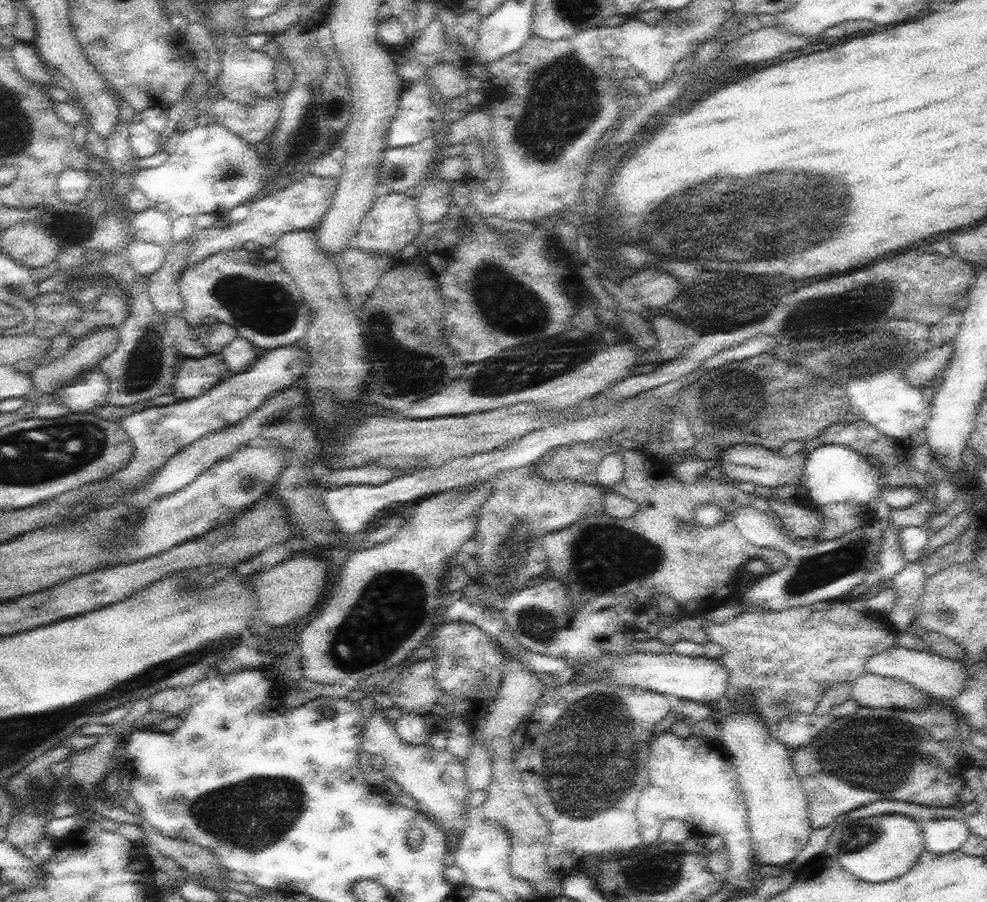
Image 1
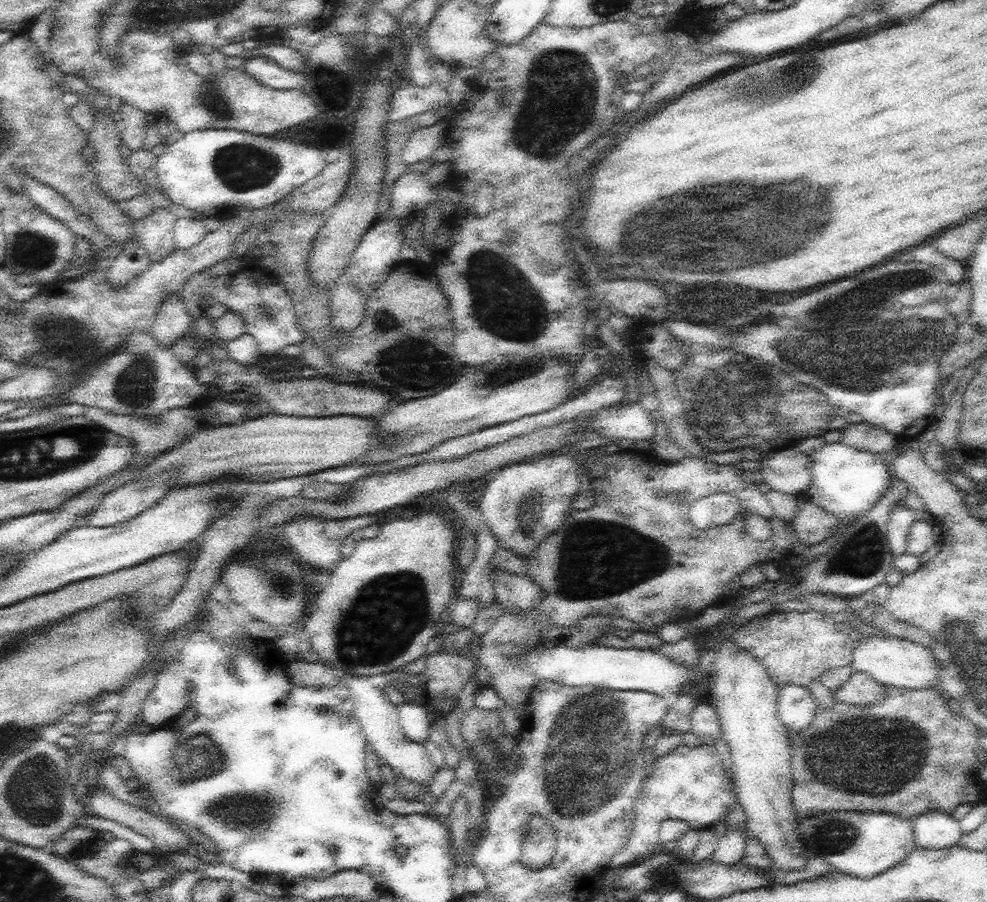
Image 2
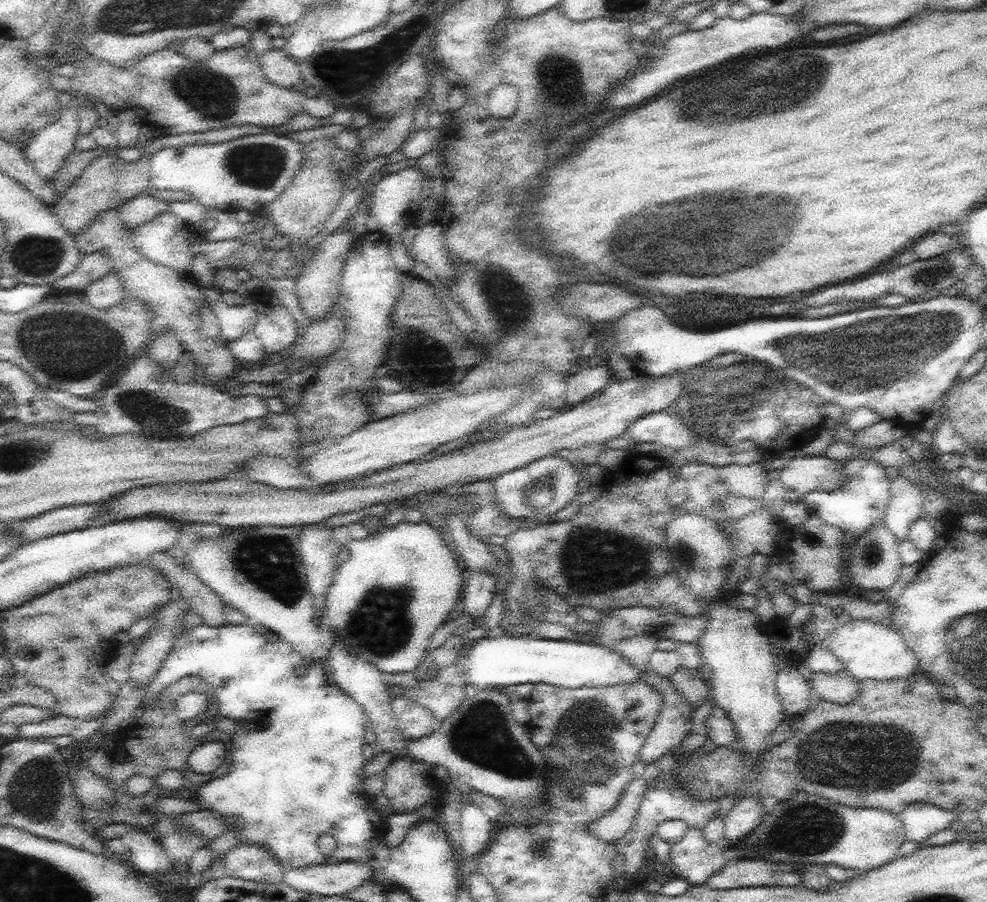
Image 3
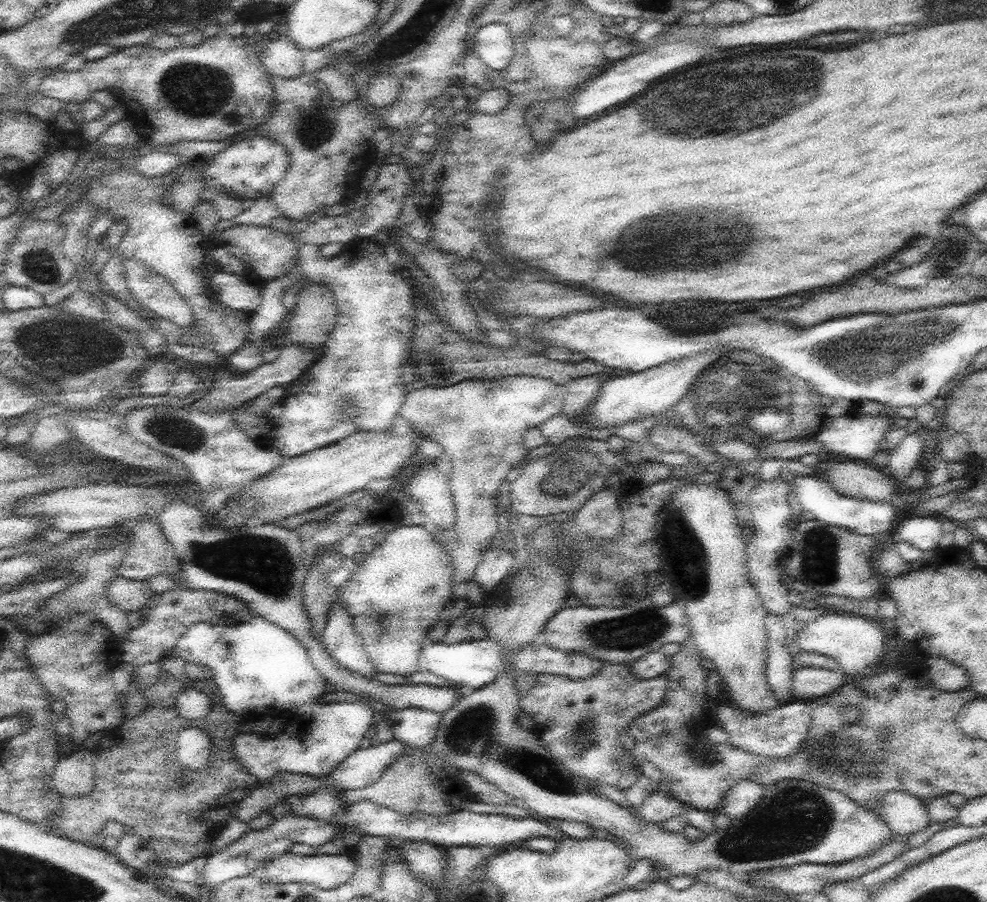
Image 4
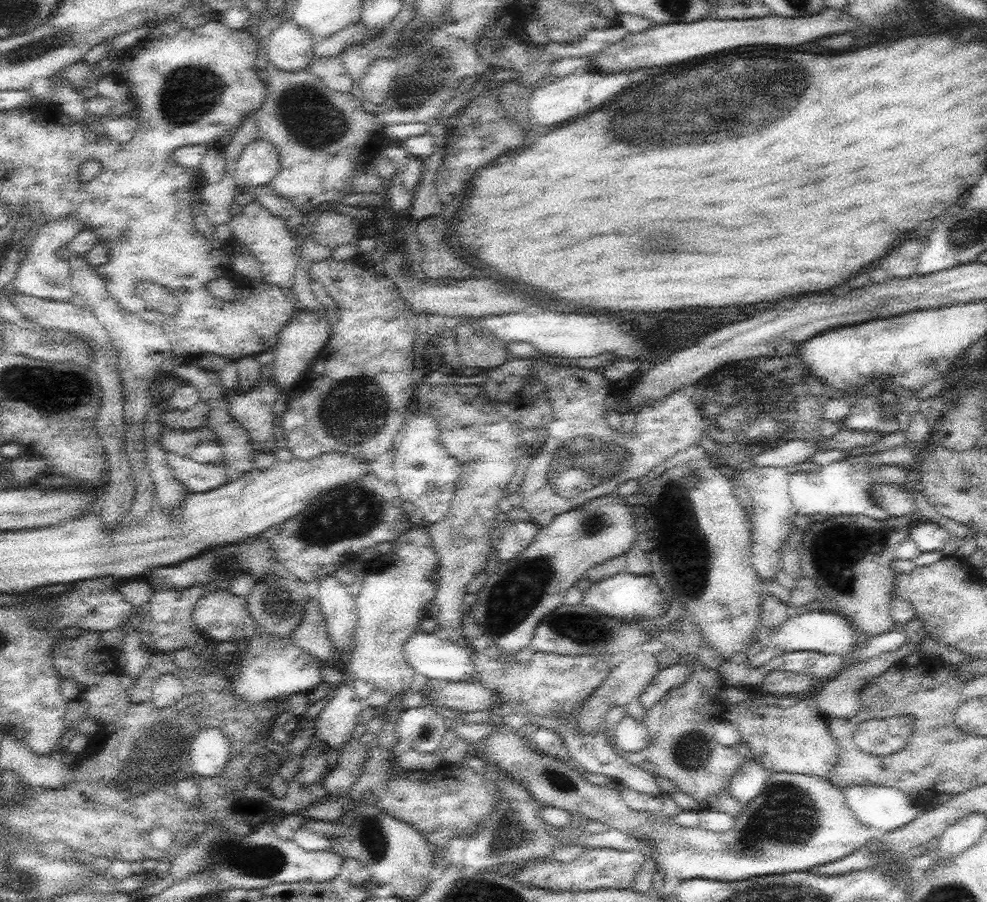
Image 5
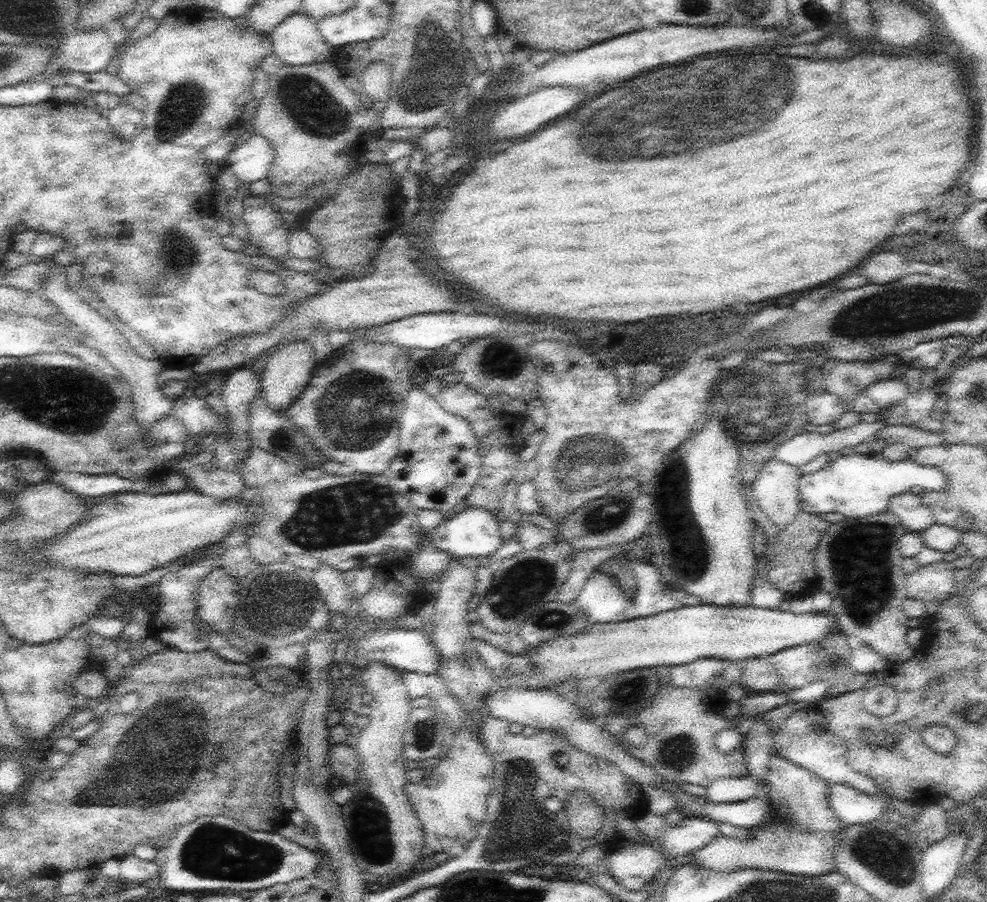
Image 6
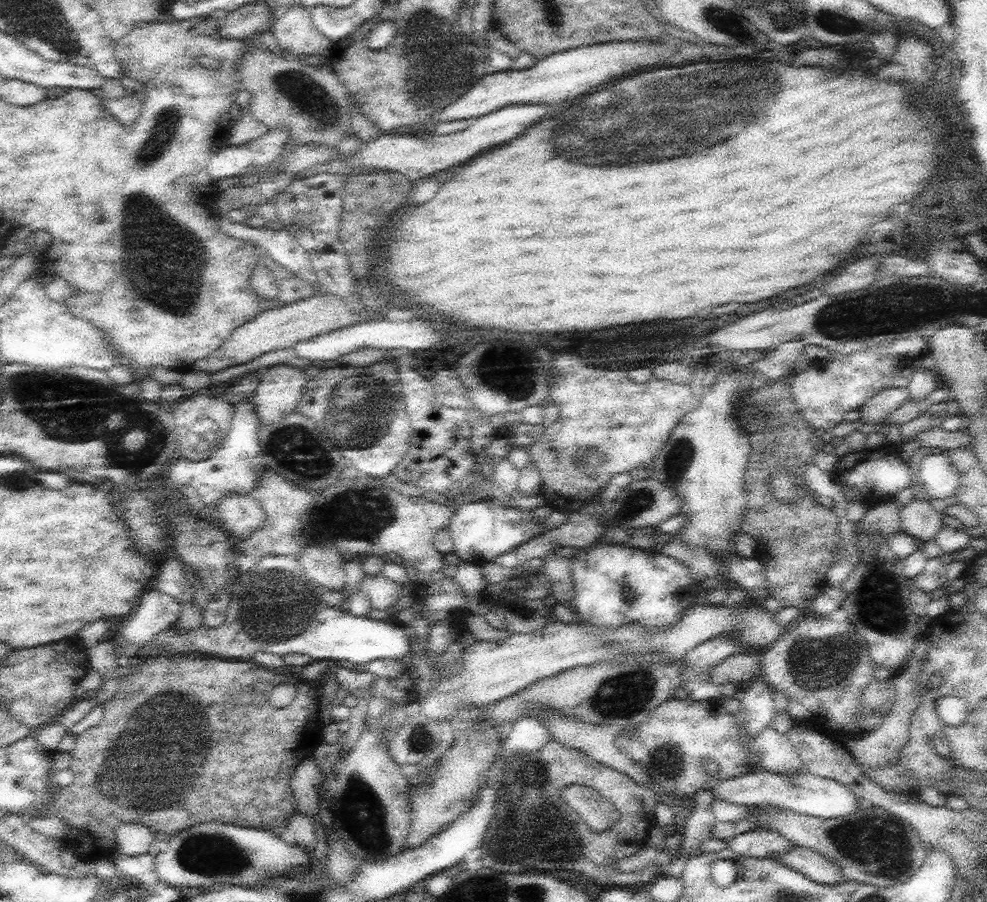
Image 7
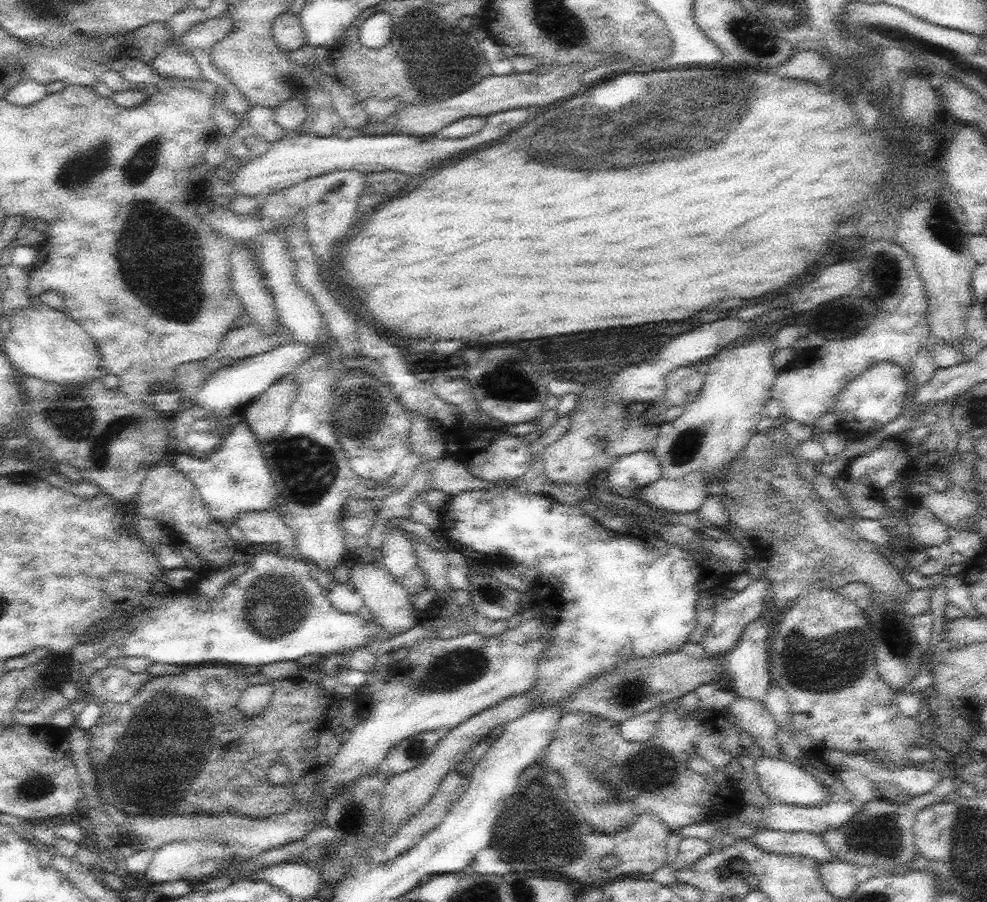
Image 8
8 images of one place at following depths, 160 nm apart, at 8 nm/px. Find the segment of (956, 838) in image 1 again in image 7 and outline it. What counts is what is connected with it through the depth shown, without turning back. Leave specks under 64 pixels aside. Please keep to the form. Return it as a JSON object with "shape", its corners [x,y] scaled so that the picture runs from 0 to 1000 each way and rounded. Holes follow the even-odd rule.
{"shape":[[[767,849],[766,855],[730,865],[722,875],[724,885],[754,894],[791,894],[799,896],[806,902],[829,905],[835,909],[851,907],[867,900],[871,892],[870,884],[852,867],[821,858],[814,854],[807,860],[782,858]]]}

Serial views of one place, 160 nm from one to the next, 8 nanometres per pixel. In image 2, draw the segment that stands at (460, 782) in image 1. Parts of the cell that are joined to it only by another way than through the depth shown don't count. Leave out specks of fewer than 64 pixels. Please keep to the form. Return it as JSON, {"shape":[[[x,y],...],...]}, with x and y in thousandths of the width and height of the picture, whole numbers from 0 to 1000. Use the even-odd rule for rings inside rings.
{"shape":[[[348,746],[343,751],[343,756],[352,761],[355,769],[357,769],[357,774],[359,774],[361,795],[365,798],[372,824],[379,829],[381,837],[383,837],[387,845],[395,848],[401,858],[415,867],[430,871],[432,877],[434,877],[437,867],[442,863],[445,851],[437,843],[430,825],[418,823],[409,813],[404,794],[404,783],[400,783],[395,778],[393,772],[389,769],[389,765],[381,763],[373,752]]]}

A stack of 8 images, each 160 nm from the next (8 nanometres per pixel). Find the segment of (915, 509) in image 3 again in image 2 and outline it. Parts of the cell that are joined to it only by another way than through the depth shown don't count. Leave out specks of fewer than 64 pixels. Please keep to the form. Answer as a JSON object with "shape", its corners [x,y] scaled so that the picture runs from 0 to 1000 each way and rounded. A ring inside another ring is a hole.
{"shape":[[[915,557],[904,564],[900,578],[900,596],[906,621],[919,612],[919,599],[924,582],[929,578],[928,565],[922,564]]]}

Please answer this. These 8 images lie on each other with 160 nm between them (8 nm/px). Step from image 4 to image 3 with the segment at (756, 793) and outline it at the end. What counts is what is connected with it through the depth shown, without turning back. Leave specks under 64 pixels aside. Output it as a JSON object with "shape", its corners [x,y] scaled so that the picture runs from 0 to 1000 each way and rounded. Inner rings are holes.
{"shape":[[[748,884],[747,888],[748,890],[734,907],[735,925],[729,935],[735,943],[738,942],[738,938],[746,938],[751,931],[764,924],[777,895],[769,884]]]}

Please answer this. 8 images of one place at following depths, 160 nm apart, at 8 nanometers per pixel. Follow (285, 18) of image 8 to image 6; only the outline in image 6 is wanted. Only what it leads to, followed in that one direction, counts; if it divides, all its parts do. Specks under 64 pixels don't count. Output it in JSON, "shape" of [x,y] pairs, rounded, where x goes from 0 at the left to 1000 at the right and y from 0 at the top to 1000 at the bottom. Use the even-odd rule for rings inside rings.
{"shape":[[[298,14],[274,37],[277,58],[291,72],[304,73],[333,67],[336,51],[327,41],[319,22]]]}

